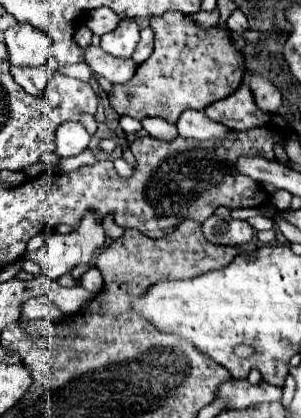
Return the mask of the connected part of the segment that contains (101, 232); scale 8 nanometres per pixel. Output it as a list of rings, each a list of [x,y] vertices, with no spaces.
[[[91,210],[91,212],[83,214],[81,224],[73,232],[51,234],[39,250],[35,250],[31,254],[25,254],[25,259],[37,262],[41,266],[41,274],[45,274],[51,280],[57,280],[59,276],[71,272],[77,264],[87,264],[93,258],[95,250],[99,250],[105,244],[105,240],[107,240],[107,234],[105,234],[105,228],[103,228],[103,220]]]

